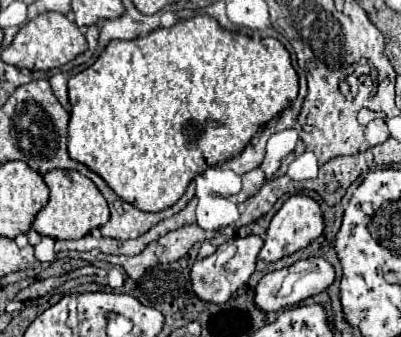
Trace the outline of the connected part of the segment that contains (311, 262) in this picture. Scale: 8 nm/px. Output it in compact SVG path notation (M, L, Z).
M305 258L305 260L299 260L295 264L291 264L289 268L283 268L283 270L277 270L277 272L271 272L271 274L265 274L259 284L255 286L255 306L263 312L279 312L281 308L291 308L291 306L297 306L301 304L303 300L327 290L335 280L335 270L333 266L325 260L325 258Z

